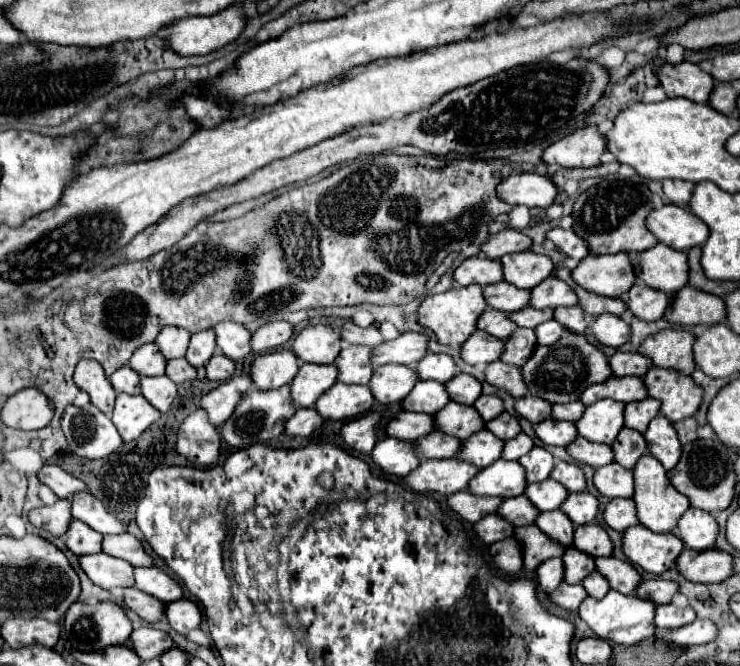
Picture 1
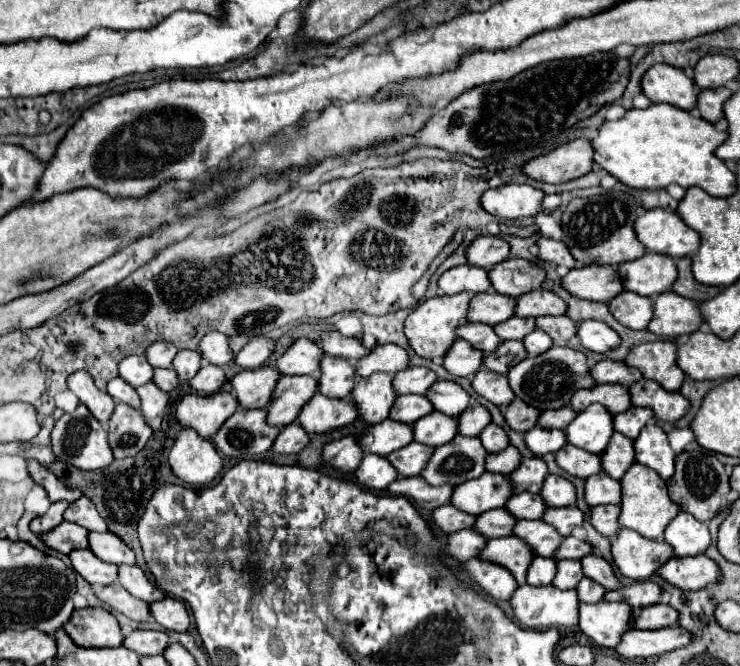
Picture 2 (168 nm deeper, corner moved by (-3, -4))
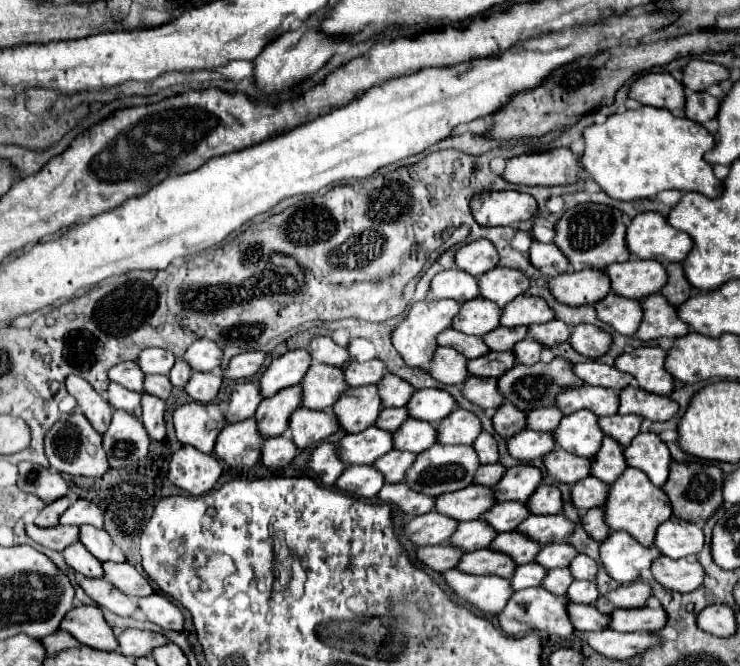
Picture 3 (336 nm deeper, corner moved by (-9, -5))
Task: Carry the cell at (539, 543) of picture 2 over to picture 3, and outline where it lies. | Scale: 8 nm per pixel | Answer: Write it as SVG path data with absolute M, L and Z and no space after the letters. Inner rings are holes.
M506 532L506 534L498 534L494 538L494 542L490 542L488 546L494 552L506 554L514 560L514 564L528 564L534 560L534 554L538 554L540 546L536 542L530 542L528 538L522 538L518 532Z

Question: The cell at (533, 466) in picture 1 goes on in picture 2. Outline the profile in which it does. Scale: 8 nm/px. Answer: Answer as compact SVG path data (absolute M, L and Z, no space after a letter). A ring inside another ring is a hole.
M528 457L522 459L520 467L510 473L512 485L514 485L514 493L538 493L542 489L542 483L548 475L548 467L546 461L542 457Z

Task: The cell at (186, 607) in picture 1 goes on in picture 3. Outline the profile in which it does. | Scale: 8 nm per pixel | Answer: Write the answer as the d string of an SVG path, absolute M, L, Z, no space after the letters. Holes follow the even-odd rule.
M150 594L136 600L138 610L146 616L146 620L162 626L164 630L182 630L184 618L182 612L162 594Z

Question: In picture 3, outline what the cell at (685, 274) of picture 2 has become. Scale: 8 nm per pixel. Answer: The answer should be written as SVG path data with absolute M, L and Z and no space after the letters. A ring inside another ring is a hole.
M668 264L666 266L668 272L668 282L666 286L660 290L660 294L672 304L672 306L680 306L682 302L686 302L690 298L690 284L686 284L686 280L682 278L682 266L676 264Z

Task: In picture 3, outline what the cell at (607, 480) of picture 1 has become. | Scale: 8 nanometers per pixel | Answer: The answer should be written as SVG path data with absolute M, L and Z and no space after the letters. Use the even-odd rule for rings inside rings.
M584 478L576 482L570 490L570 502L576 510L590 510L602 506L602 498L606 498L606 484L598 482L598 478Z

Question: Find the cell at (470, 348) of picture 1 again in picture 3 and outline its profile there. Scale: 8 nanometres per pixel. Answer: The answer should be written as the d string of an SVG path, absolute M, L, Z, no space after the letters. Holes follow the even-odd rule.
M438 348L430 360L428 374L442 384L462 384L468 378L466 362L462 354L454 354L450 348Z

